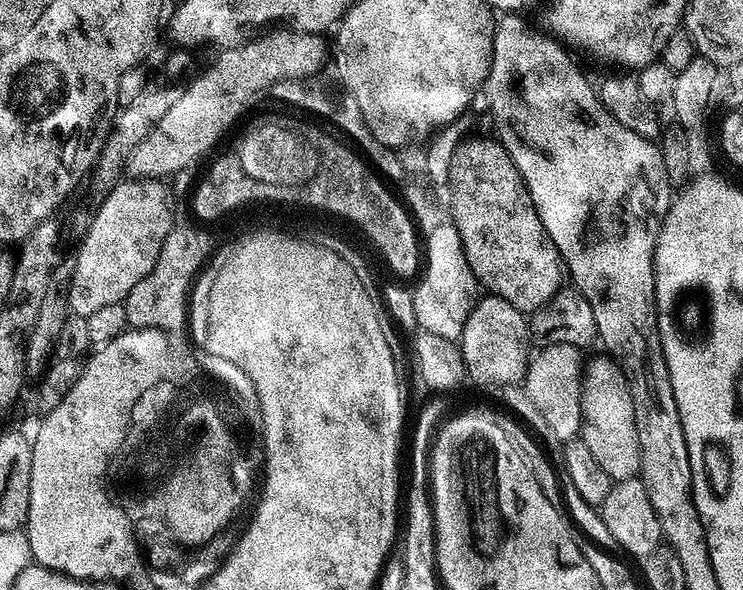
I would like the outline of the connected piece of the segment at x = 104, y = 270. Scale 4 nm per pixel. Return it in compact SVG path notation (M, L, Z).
M126 178L107 189L104 201L91 217L90 223L83 233L84 241L80 249L74 252L76 265L73 280L68 288L68 306L77 316L94 314L101 306L123 304L125 298L154 270L154 262L158 262L158 254L162 250L162 242L166 242L166 234L174 226L172 208L168 205L168 192L161 181L156 178Z

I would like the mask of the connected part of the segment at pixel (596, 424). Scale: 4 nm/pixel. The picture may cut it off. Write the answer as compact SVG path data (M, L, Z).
M604 354L586 366L582 439L590 446L598 466L614 482L633 479L641 471L640 428L636 425L634 398L620 365Z

